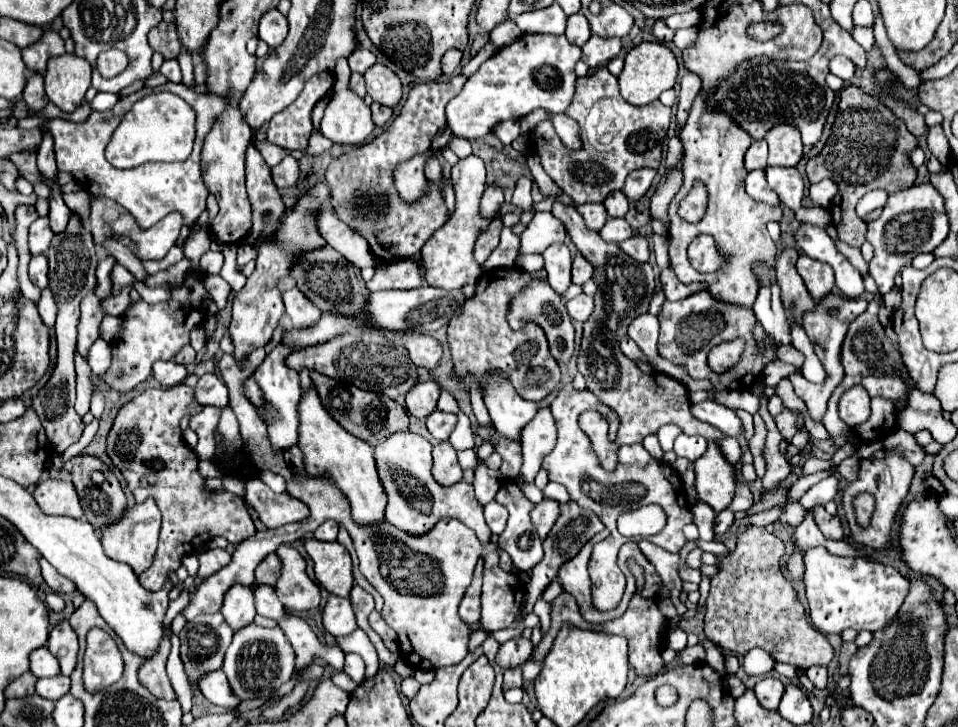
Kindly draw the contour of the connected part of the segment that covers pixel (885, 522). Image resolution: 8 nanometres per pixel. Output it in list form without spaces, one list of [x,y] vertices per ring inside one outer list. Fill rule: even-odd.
[[[879,450],[871,458],[861,460],[857,478],[853,482],[847,482],[847,486],[841,492],[841,506],[843,506],[847,524],[851,528],[851,540],[855,544],[859,544],[863,548],[869,548],[869,550],[877,550],[877,552],[889,550],[889,546],[891,546],[891,536],[889,534],[891,534],[891,528],[895,524],[895,516],[899,512],[899,506],[903,504],[905,496],[909,494],[909,486],[911,486],[911,480],[913,480],[913,470],[915,468],[899,452],[891,452],[891,450],[889,452]],[[859,492],[871,492],[875,496],[875,502],[877,502],[873,518],[871,518],[871,528],[867,528],[867,530],[861,530],[855,522],[855,516],[853,516],[851,502]]]

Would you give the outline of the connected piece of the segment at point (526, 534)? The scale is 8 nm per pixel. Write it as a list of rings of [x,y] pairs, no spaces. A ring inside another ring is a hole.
[[[511,478],[501,482],[495,500],[509,510],[509,522],[499,536],[499,548],[511,556],[517,570],[527,572],[543,558],[541,538],[529,518],[529,512],[535,508],[535,504],[525,498]]]

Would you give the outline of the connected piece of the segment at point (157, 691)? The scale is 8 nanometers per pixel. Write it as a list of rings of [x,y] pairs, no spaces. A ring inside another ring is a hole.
[[[163,636],[157,652],[139,670],[139,678],[151,690],[151,694],[155,694],[157,698],[163,698],[163,700],[167,701],[177,699],[173,686],[171,686],[171,682],[167,678],[167,672],[165,672],[169,650],[171,650],[171,642],[169,642],[167,636]]]

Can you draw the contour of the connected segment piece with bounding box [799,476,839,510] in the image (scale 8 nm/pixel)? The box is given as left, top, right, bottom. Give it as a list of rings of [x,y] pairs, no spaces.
[[[829,476],[821,482],[817,482],[815,486],[811,486],[801,498],[799,498],[799,504],[805,508],[805,510],[811,510],[815,506],[825,506],[829,500],[833,500],[839,492],[839,482]]]

